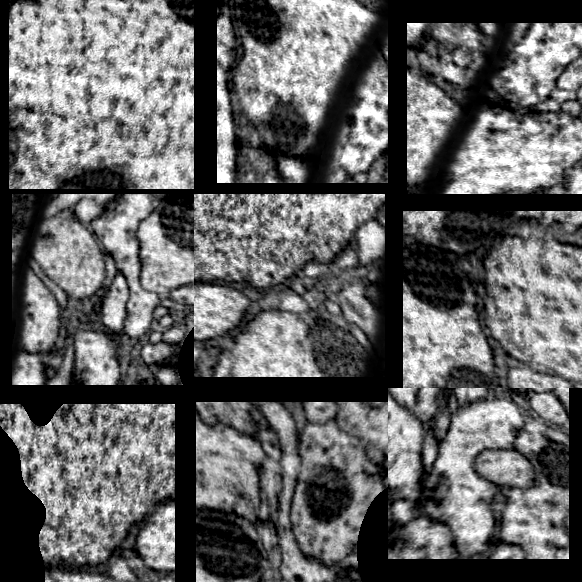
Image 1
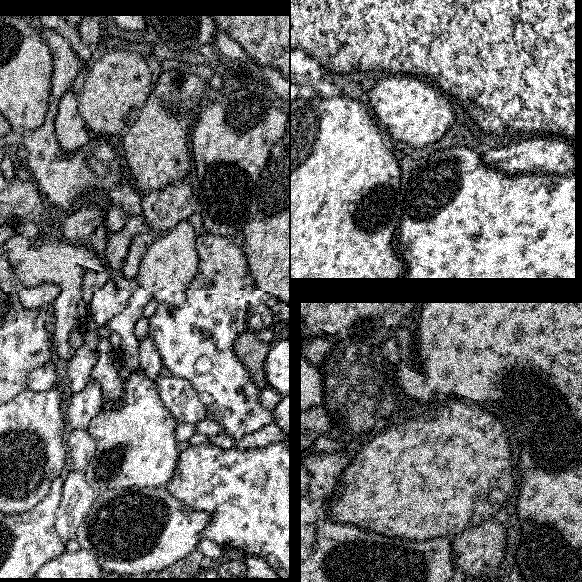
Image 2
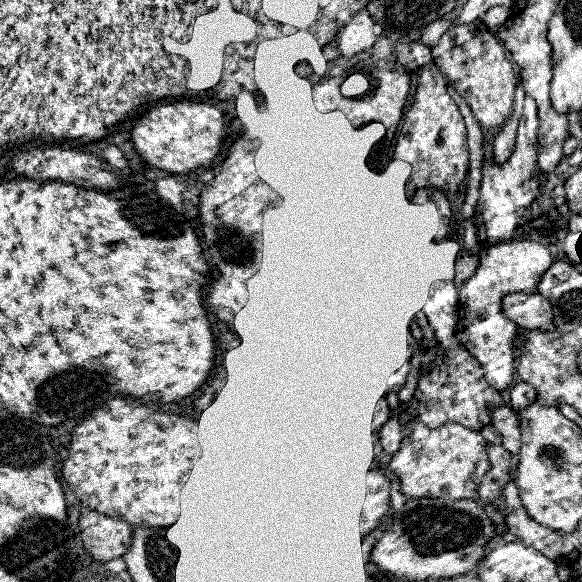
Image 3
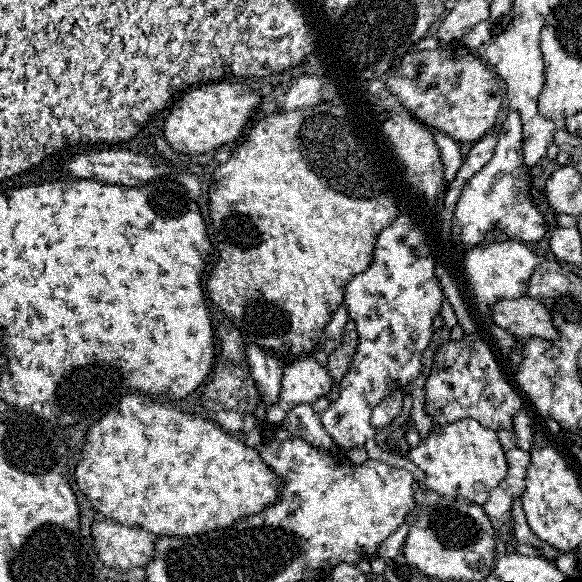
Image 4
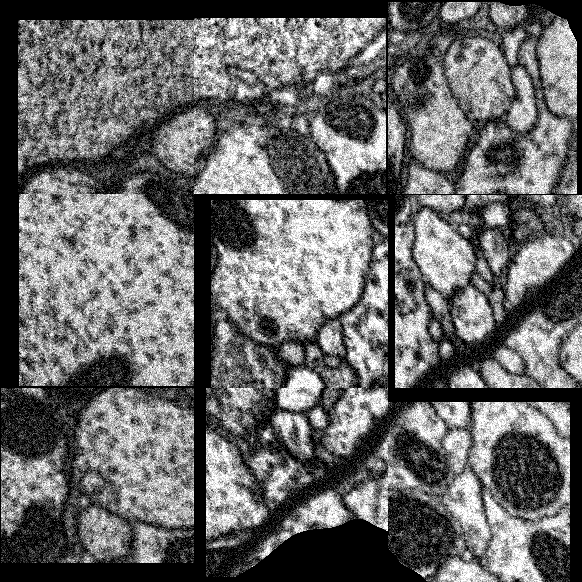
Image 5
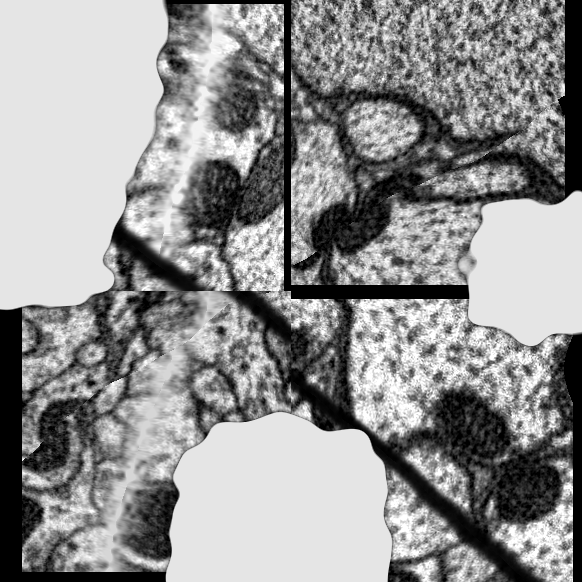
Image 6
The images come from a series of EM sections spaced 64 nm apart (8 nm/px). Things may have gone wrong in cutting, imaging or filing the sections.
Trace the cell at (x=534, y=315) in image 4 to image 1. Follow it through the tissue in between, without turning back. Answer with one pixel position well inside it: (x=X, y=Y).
(x=507, y=468)

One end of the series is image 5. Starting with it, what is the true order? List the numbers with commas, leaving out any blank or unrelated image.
5, 2, 6, 1, 3, 4

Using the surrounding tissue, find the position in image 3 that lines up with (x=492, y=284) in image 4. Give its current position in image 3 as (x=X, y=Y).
(x=508, y=280)

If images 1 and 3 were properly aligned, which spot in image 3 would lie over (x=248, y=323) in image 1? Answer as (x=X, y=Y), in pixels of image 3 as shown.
(x=222, y=146)

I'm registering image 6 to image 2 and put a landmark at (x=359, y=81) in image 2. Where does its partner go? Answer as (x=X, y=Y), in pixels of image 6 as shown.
(x=339, y=101)

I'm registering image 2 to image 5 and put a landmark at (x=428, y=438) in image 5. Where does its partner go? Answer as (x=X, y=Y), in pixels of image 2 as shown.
(x=108, y=436)

